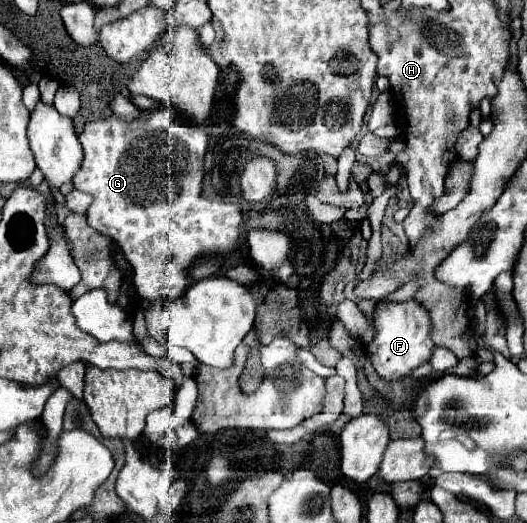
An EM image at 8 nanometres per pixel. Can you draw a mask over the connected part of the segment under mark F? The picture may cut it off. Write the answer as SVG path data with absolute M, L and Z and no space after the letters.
M414 301L386 303L386 305L378 303L374 319L376 319L376 337L368 345L368 355L380 377L384 377L386 381L402 379L412 369L420 367L430 359L434 343L430 339L430 317L426 315L424 307L420 307Z

